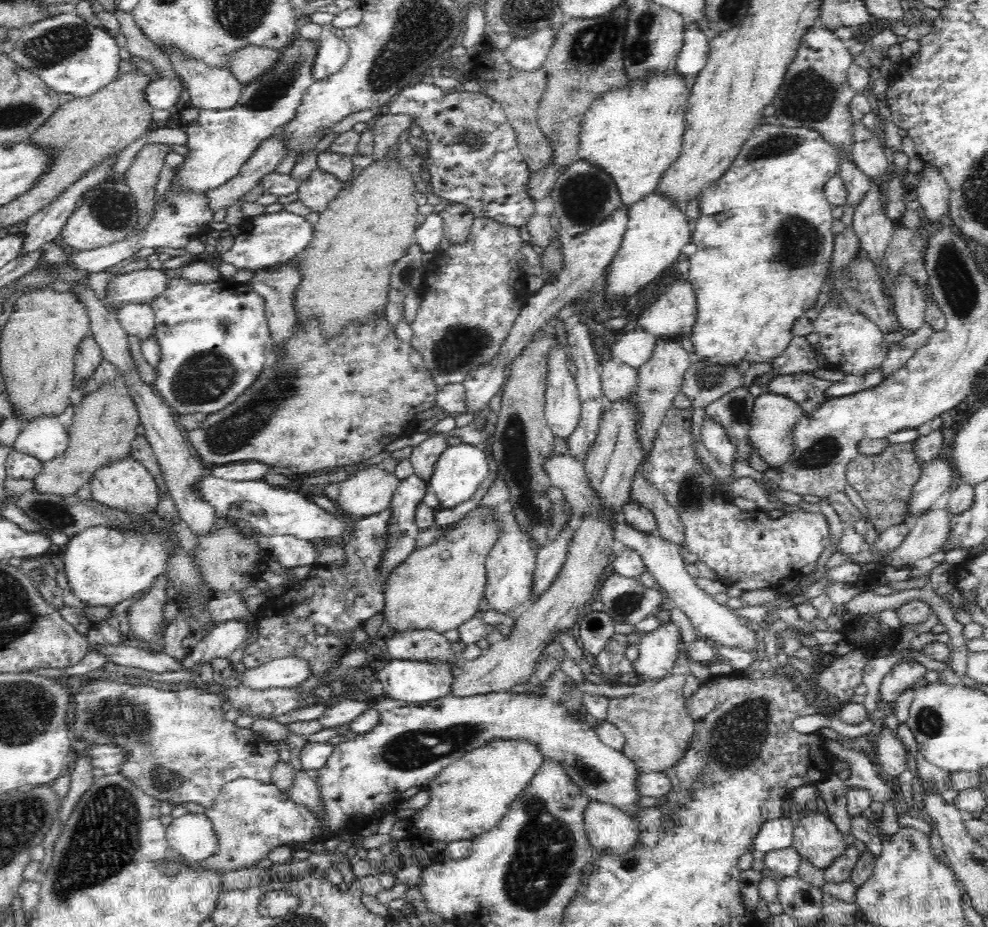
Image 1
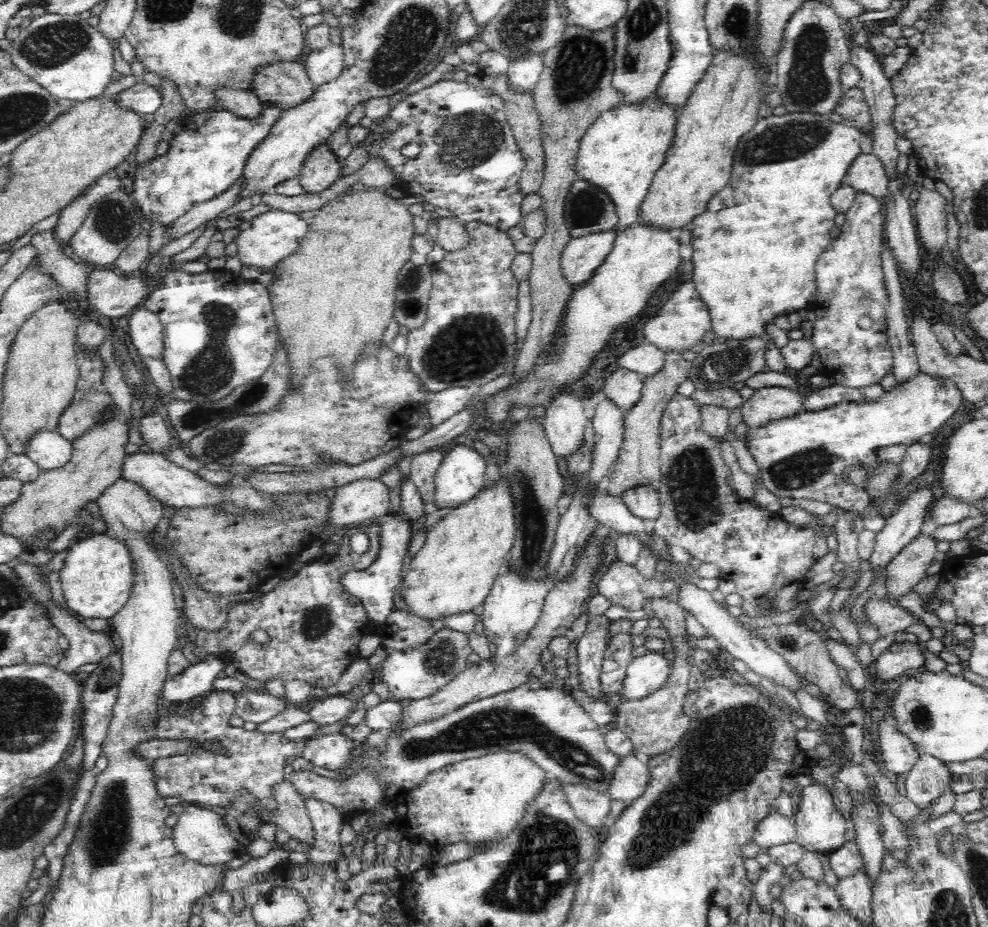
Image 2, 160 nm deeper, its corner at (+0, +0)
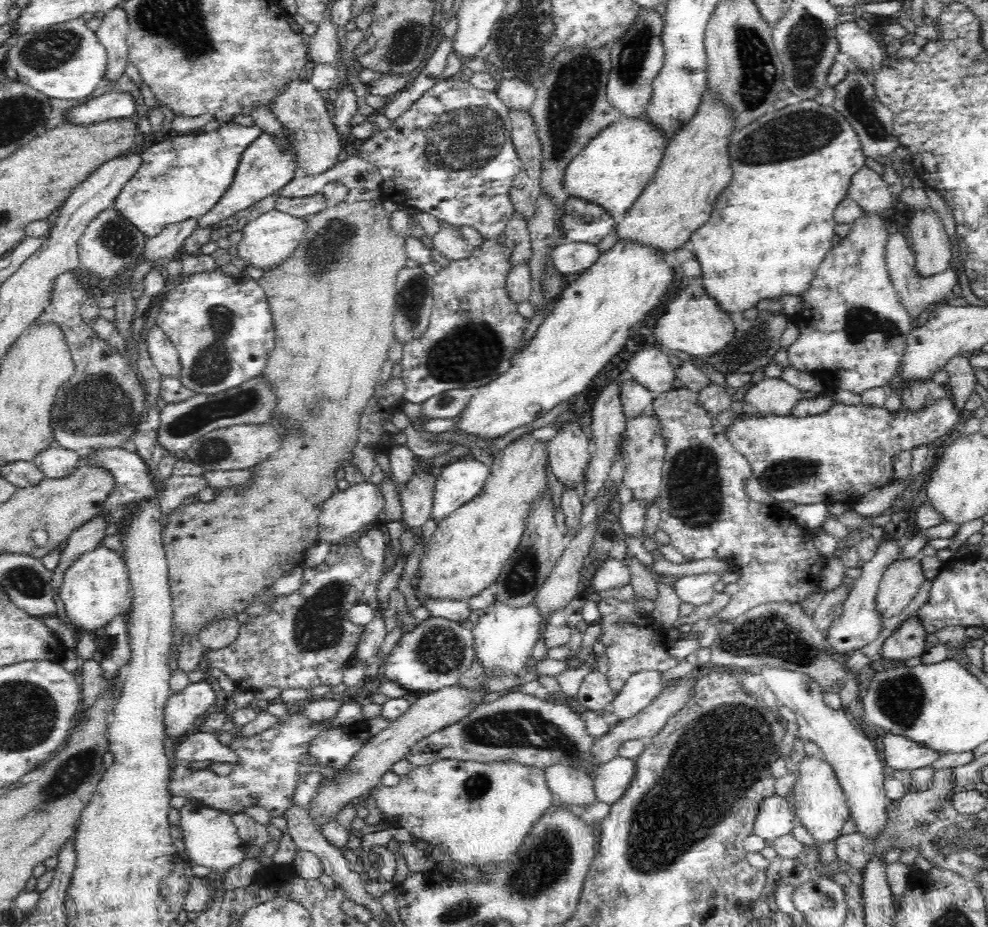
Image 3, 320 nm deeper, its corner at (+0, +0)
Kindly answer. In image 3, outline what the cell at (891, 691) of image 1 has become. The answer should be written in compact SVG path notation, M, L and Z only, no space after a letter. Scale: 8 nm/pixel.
M918 617L904 621L902 626L896 629L893 634L883 643L882 660L886 664L903 664L906 660L918 658L925 653L926 630Z

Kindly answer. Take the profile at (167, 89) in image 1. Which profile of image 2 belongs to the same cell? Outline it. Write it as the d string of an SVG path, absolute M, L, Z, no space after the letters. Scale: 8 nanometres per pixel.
M136 83L116 96L121 99L122 107L130 107L142 115L154 114L162 106L163 101L162 94L156 86L144 83Z

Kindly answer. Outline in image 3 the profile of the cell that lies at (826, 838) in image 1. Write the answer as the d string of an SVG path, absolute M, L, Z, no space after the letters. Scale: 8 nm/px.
M806 755L800 762L799 774L796 776L792 794L794 796L792 802L796 807L799 822L808 830L814 842L822 846L842 836L842 826L848 820L849 810L834 769L823 761L821 755Z

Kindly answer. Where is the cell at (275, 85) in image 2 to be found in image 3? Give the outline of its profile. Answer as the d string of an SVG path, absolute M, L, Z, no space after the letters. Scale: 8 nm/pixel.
M294 78L288 80L282 92L269 101L269 109L276 115L283 127L292 132L291 144L295 148L298 169L305 176L318 176L333 170L341 161L340 152L344 145L339 141L331 117L326 111L326 101L309 80Z

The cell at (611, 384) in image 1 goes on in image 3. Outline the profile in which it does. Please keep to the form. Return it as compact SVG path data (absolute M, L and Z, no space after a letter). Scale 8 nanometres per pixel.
M628 374L621 376L620 379L620 398L624 414L628 418L634 418L640 414L649 412L655 394L630 378Z

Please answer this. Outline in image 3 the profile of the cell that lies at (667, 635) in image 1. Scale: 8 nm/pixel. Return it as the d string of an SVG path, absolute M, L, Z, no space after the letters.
M646 669L631 674L622 690L612 700L612 714L618 722L638 714L646 708L666 687L662 683L662 671Z

